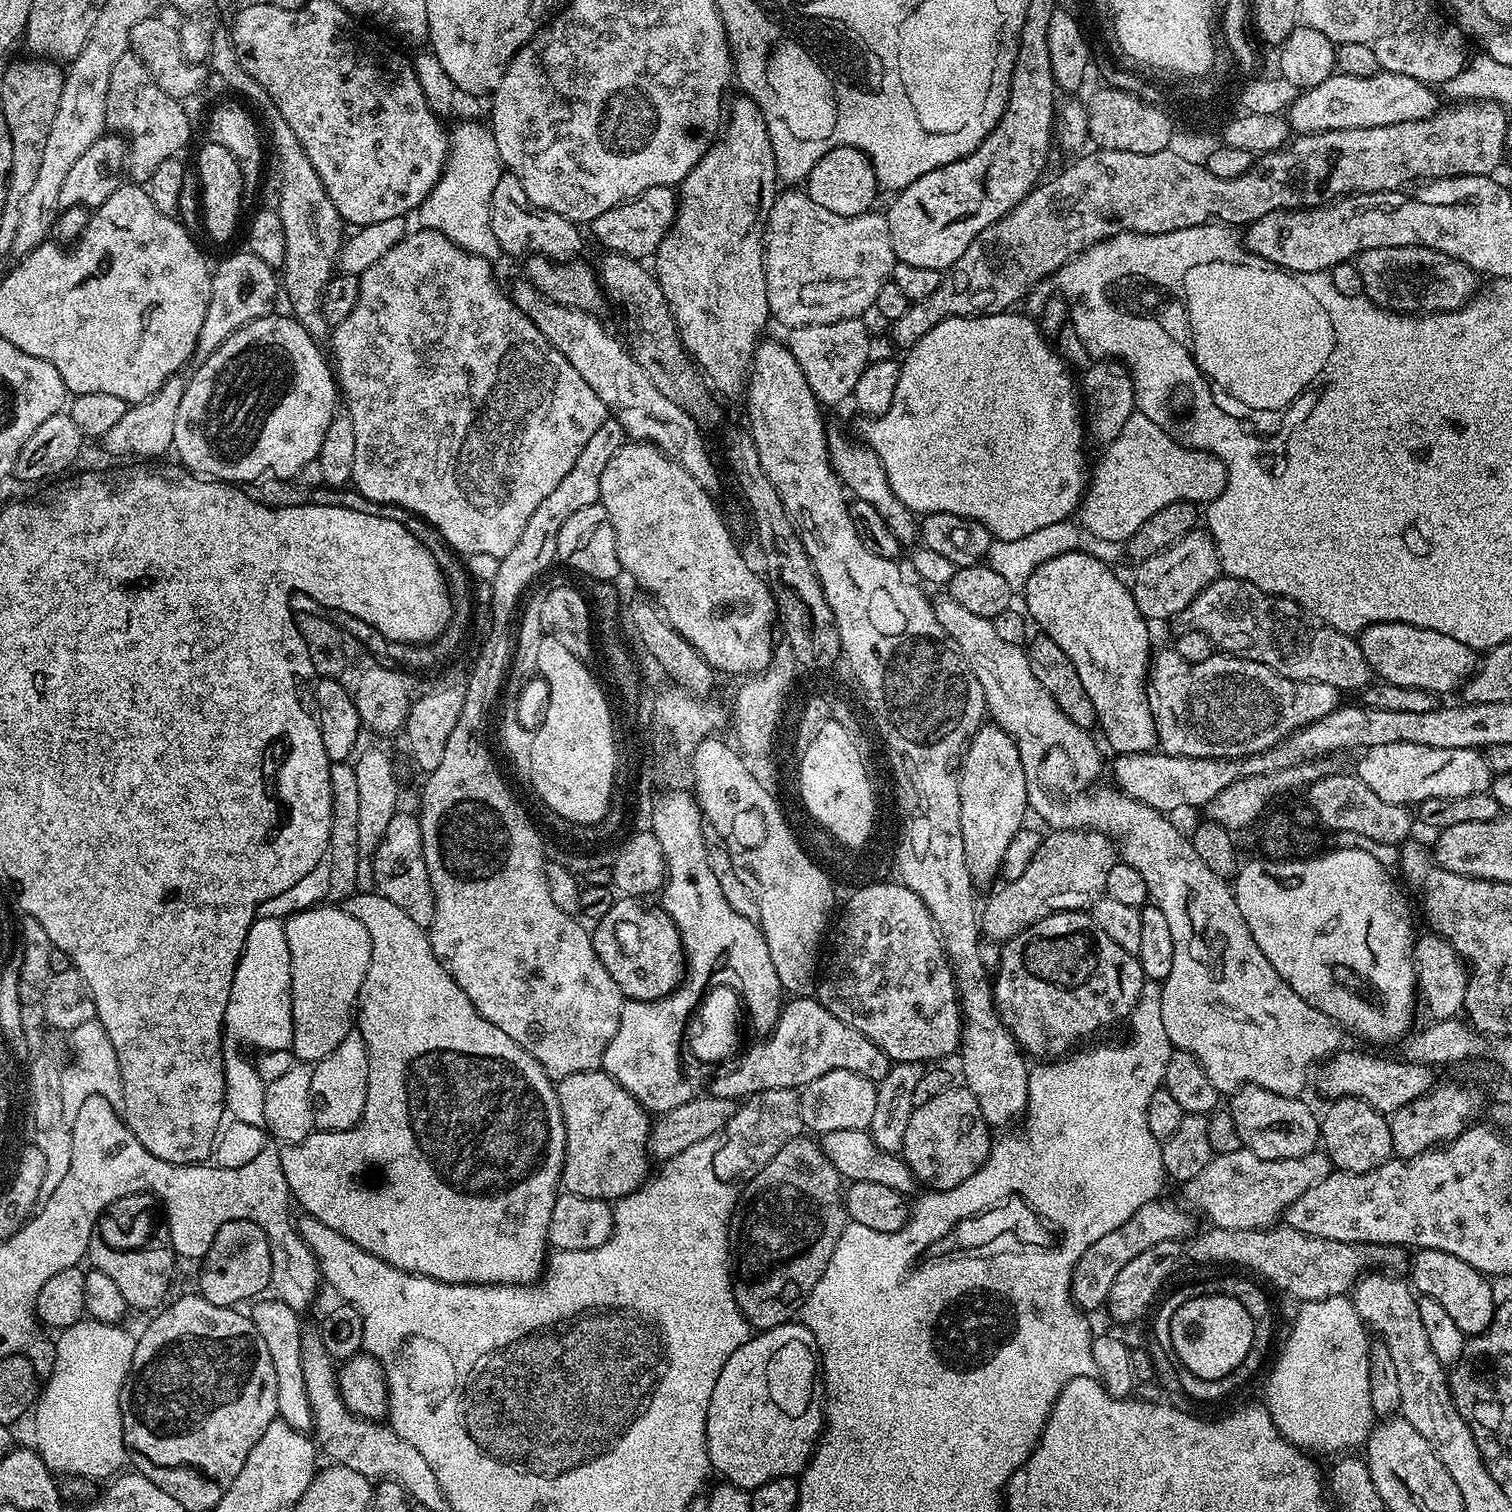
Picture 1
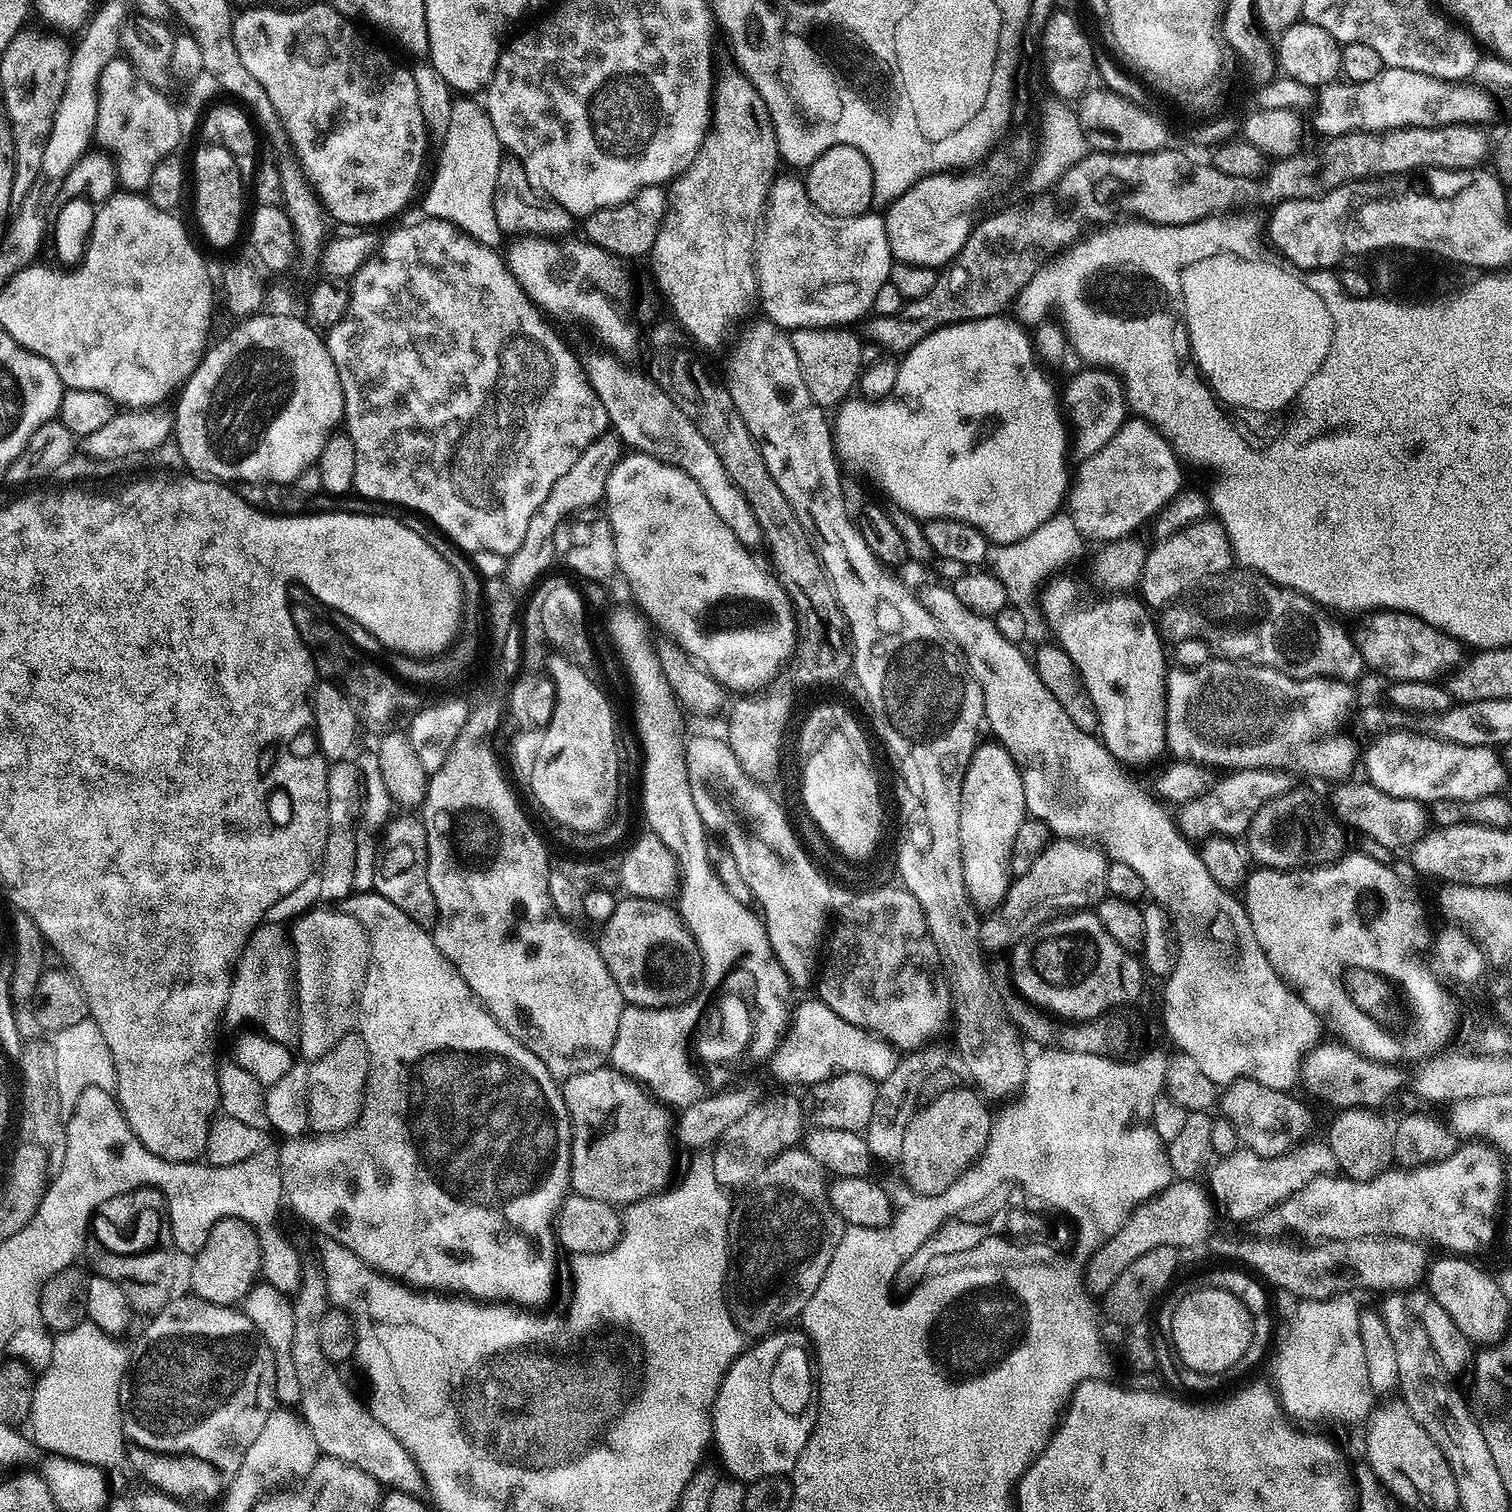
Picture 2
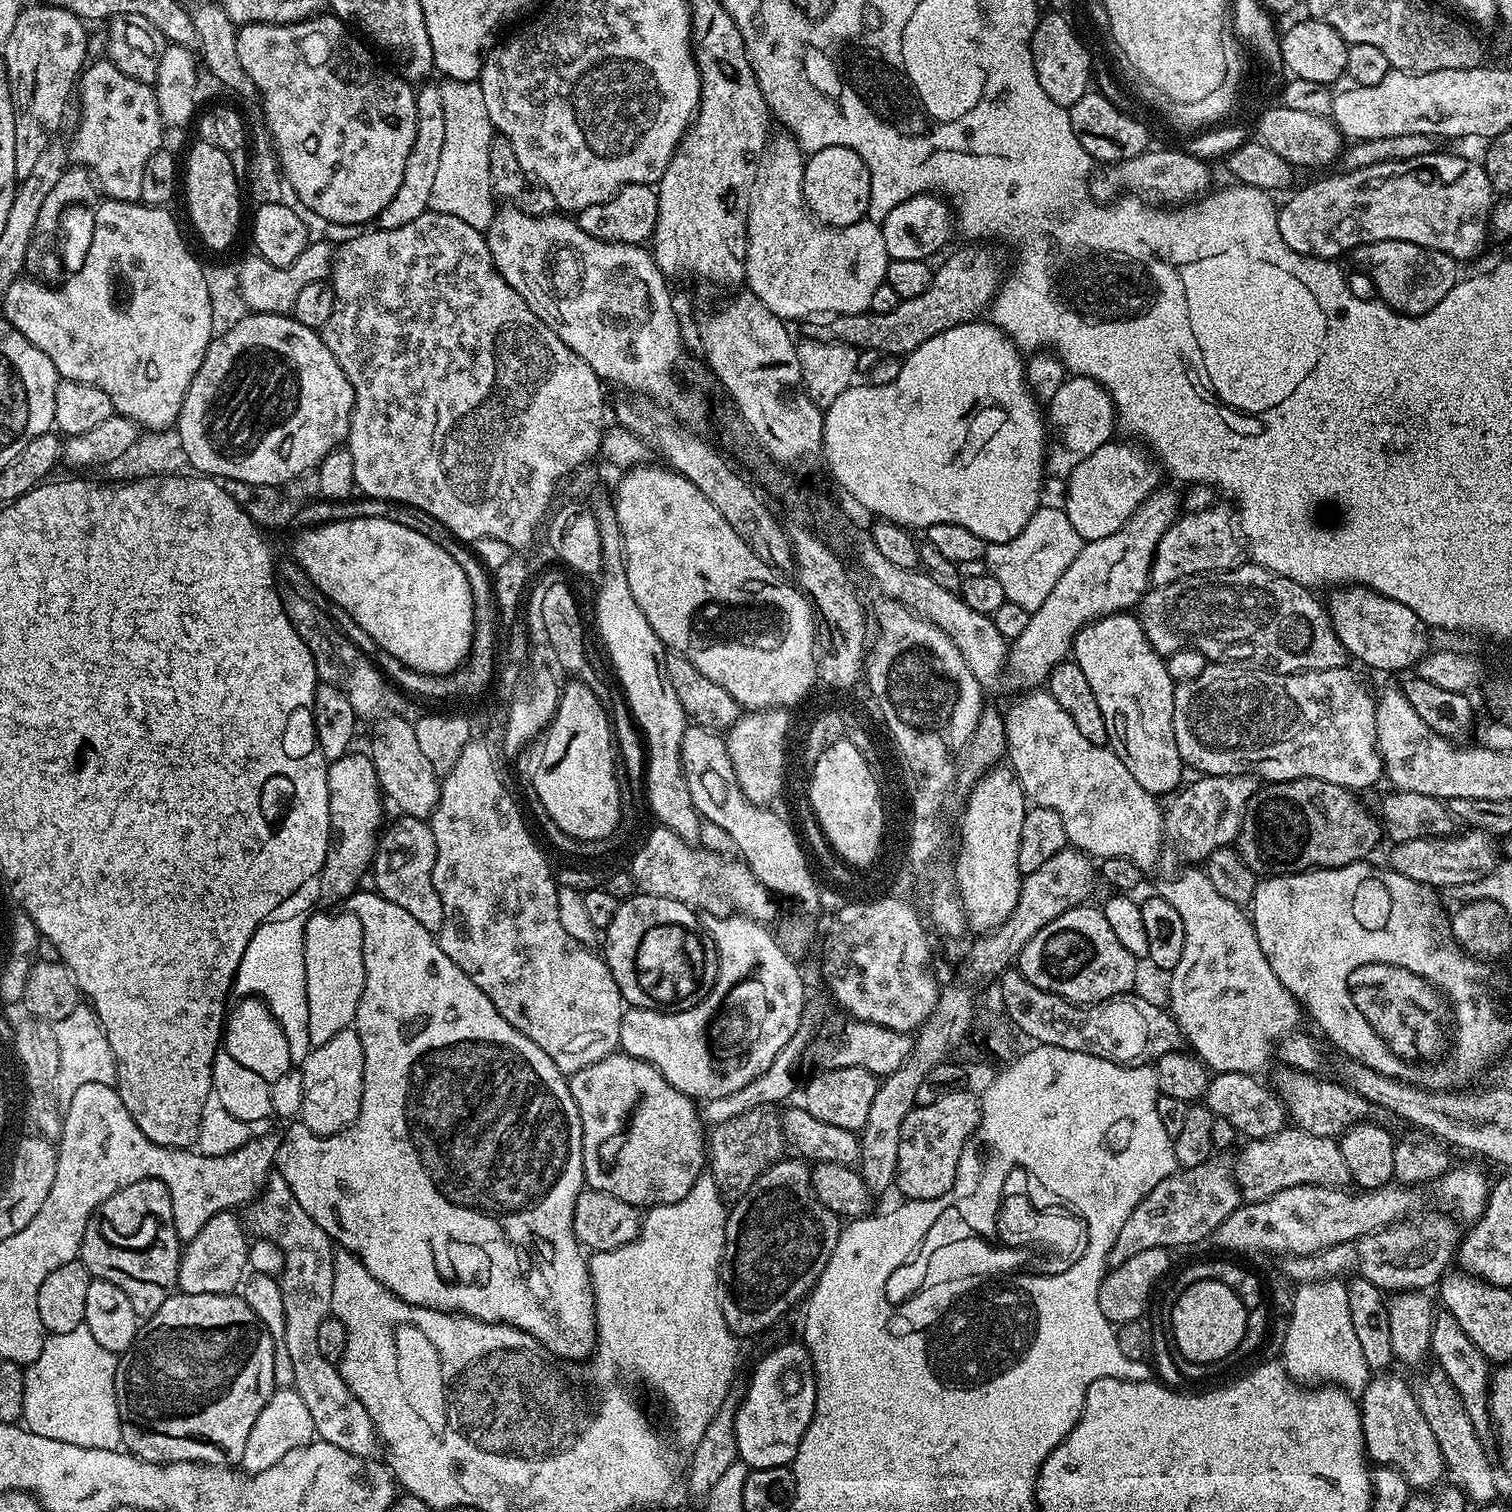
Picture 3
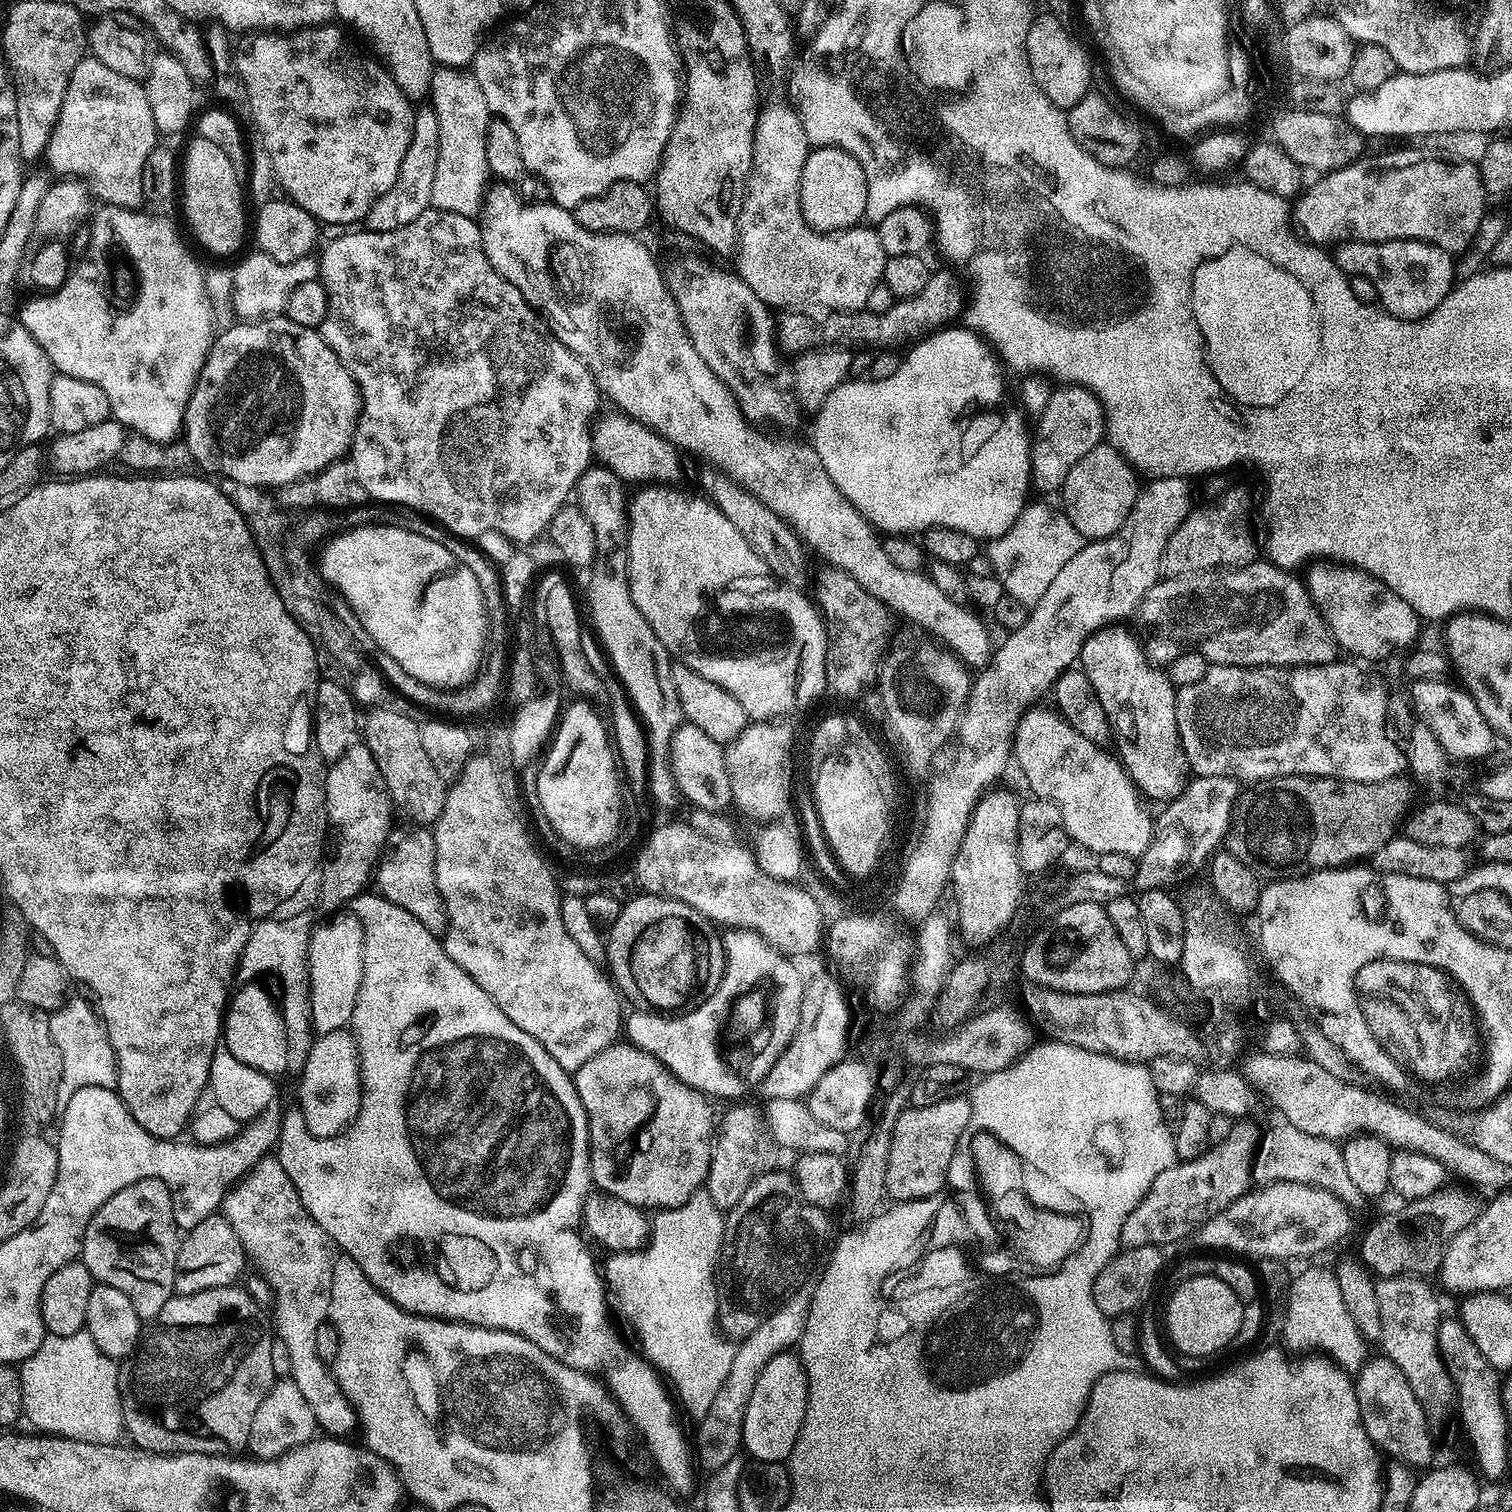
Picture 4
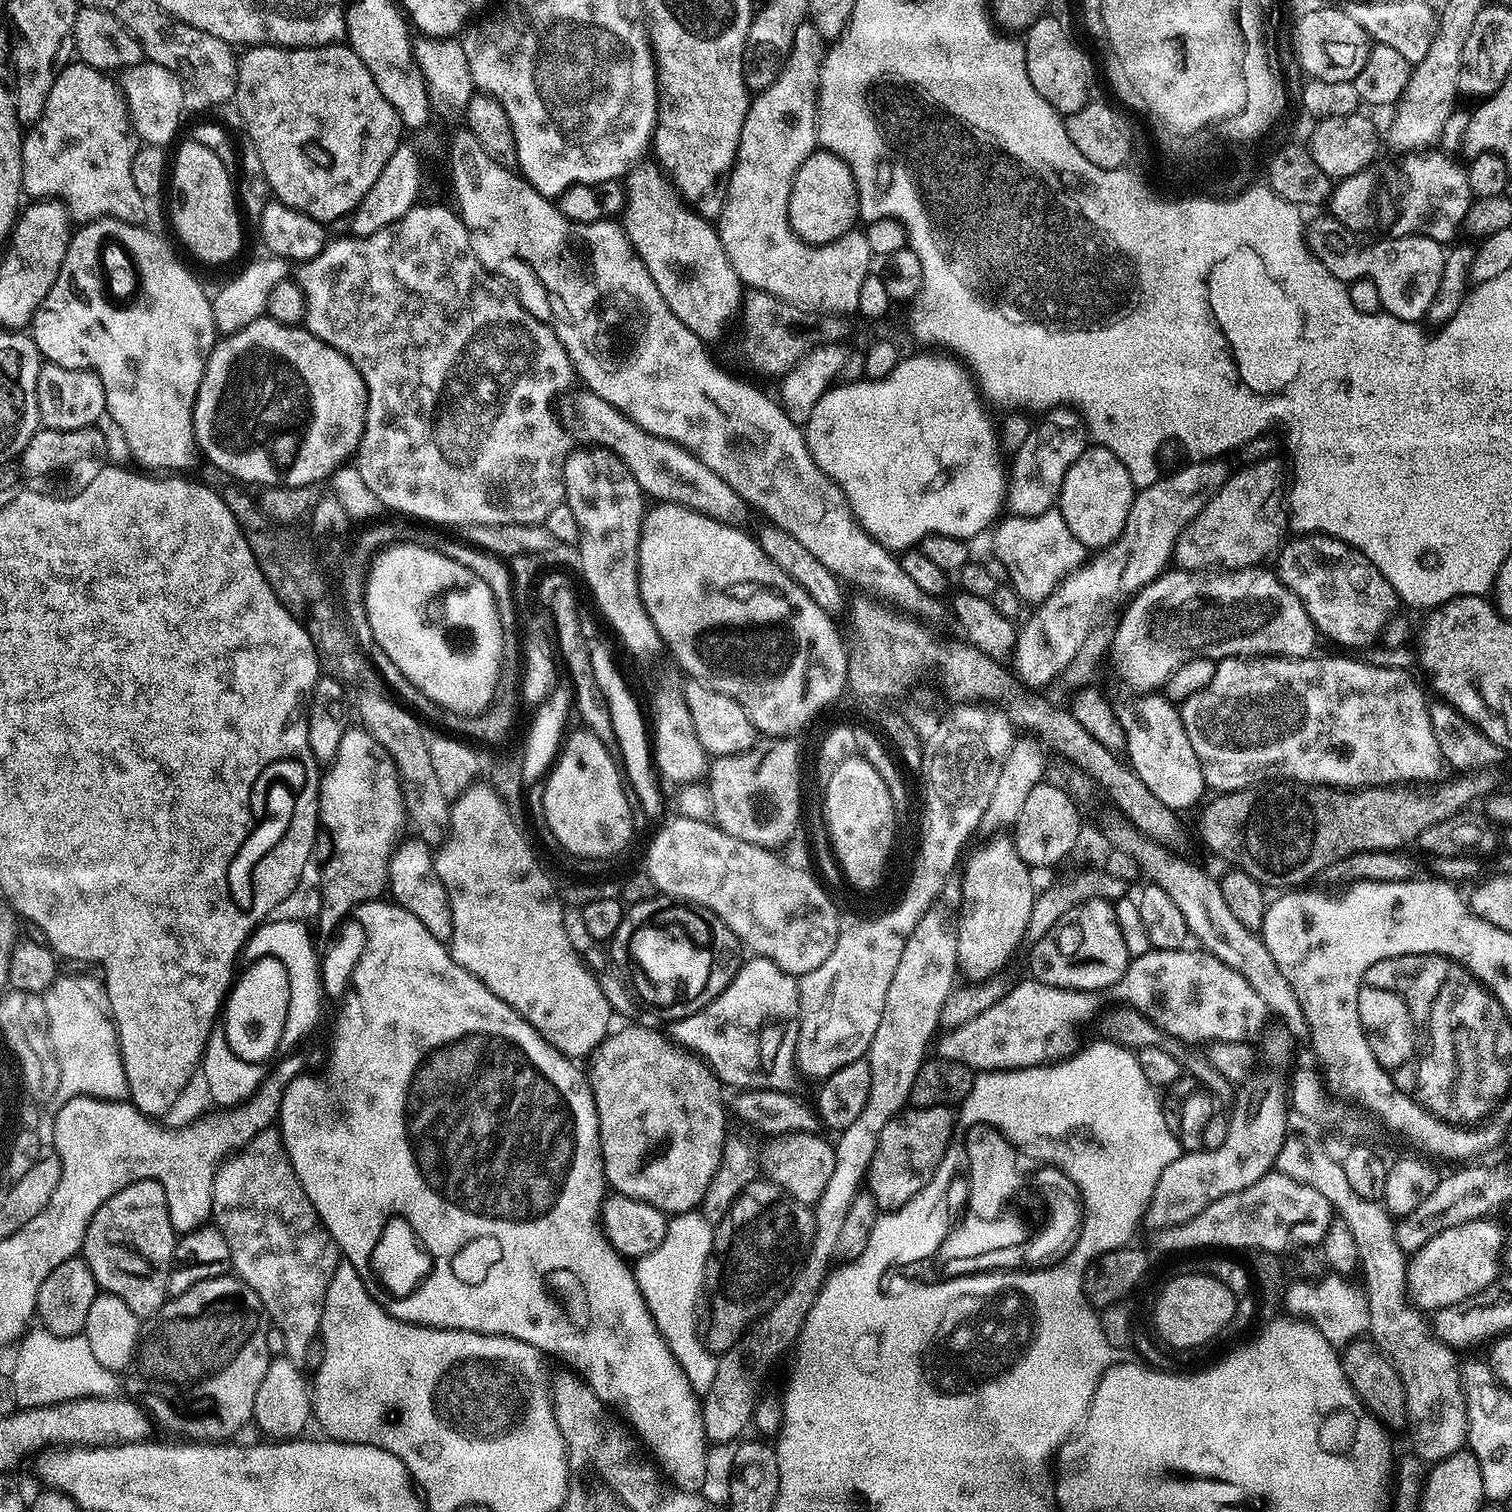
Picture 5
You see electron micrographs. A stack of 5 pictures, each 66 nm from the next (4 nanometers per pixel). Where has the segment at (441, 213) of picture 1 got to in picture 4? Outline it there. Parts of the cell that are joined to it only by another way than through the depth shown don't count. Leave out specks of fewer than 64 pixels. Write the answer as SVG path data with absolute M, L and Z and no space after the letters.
M439 67L432 74L430 106L438 116L438 161L431 190L432 207L450 213L475 217L482 206L490 171L485 140L492 115L485 94L475 85L471 73L463 69Z

